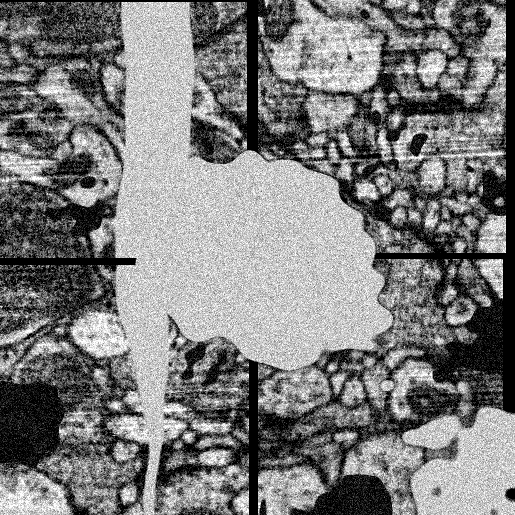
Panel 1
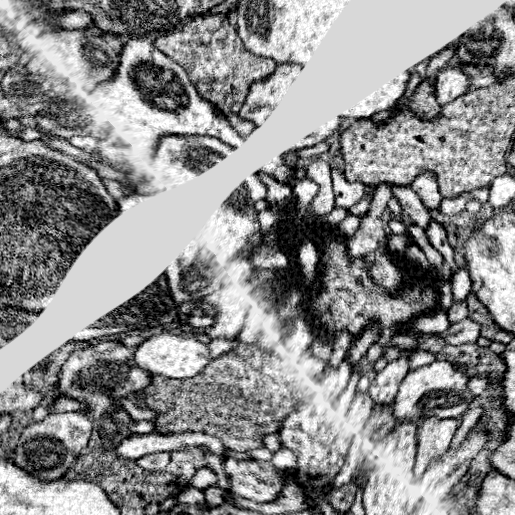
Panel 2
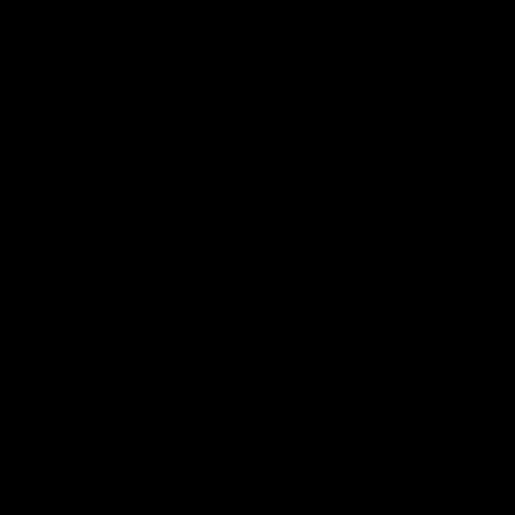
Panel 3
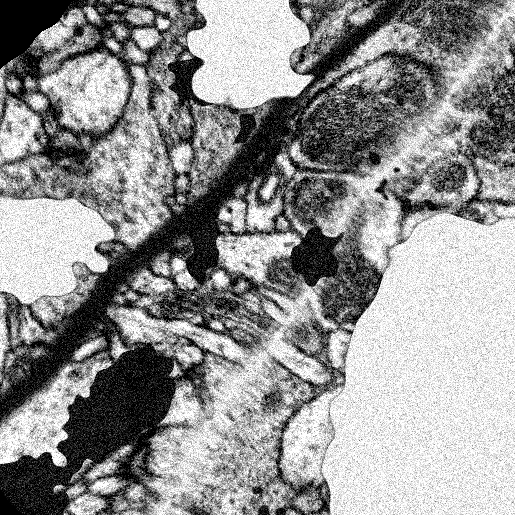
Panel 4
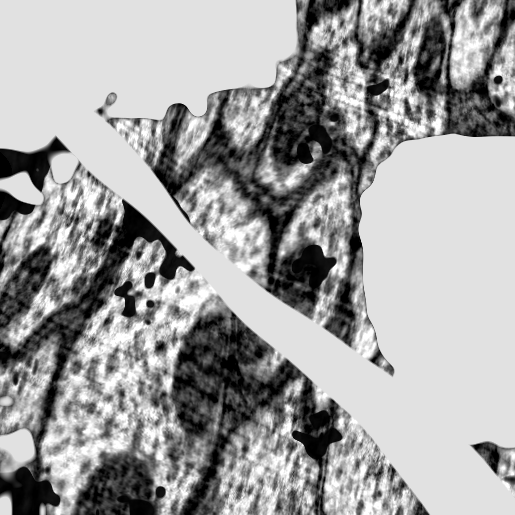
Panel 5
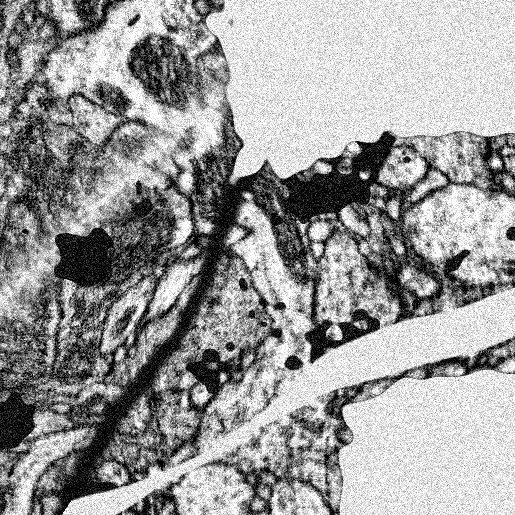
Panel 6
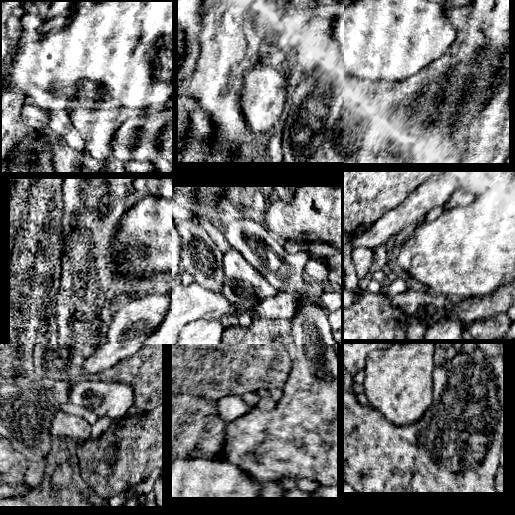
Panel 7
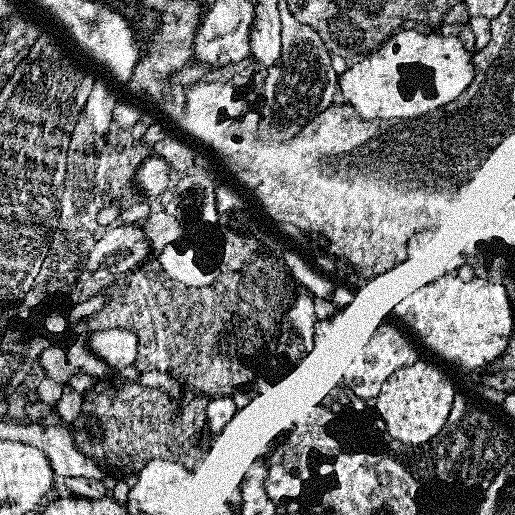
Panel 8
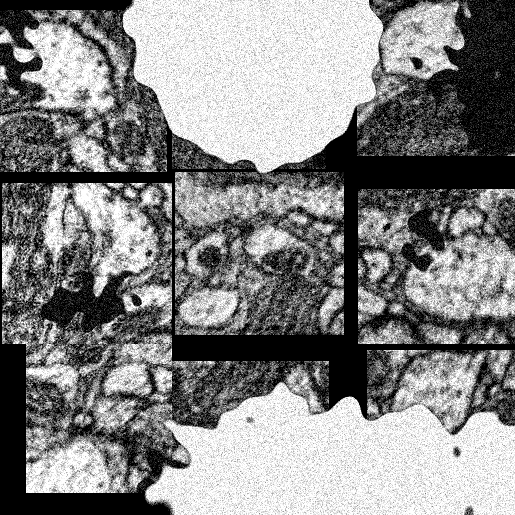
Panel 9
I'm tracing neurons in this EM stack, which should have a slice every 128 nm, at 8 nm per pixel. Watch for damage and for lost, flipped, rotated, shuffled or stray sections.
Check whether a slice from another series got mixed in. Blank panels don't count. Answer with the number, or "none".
5

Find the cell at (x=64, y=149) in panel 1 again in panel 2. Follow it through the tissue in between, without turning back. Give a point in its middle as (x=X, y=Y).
(x=86, y=142)

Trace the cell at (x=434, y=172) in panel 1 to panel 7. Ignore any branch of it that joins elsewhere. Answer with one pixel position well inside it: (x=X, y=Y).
(x=431, y=193)

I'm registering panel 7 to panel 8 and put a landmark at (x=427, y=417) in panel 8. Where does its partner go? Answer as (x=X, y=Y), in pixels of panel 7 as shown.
(x=415, y=385)

